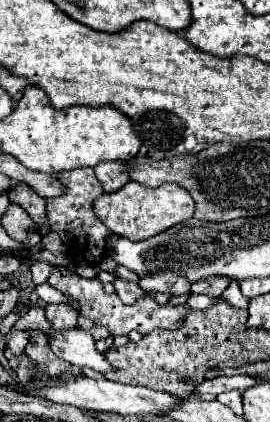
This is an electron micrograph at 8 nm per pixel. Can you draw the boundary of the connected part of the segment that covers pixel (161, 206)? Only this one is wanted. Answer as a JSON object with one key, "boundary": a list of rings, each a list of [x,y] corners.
{"boundary":[[[128,182],[124,188],[120,188],[114,194],[102,194],[96,204],[94,212],[102,220],[102,224],[124,238],[130,238],[132,242],[152,238],[188,218],[194,214],[194,200],[188,190],[184,190],[178,184],[164,184],[158,188],[148,188],[140,182]]]}

